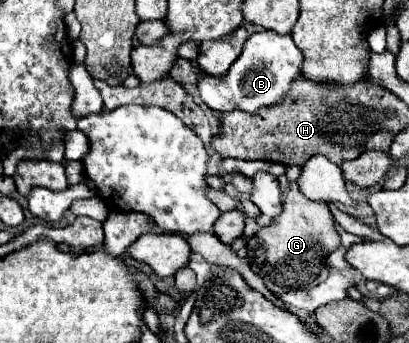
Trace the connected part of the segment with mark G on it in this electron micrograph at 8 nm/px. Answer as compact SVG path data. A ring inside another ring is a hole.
M300 167L286 169L290 185L282 193L282 213L272 221L272 225L262 227L246 241L252 271L264 279L264 285L274 295L322 283L328 277L326 257L340 245L340 235L334 227L328 201L310 201L298 191L296 179L300 171Z

